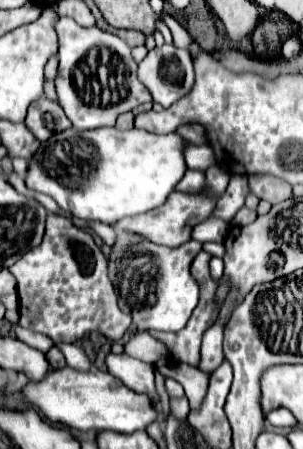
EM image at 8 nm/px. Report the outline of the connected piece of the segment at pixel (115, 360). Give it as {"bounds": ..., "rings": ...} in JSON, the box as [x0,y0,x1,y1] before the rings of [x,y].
{"bounds":[106,352,158,400],"rings":[[[110,352],[106,356],[106,366],[112,376],[122,380],[134,392],[144,392],[144,394],[150,394],[152,400],[158,400],[158,394],[154,390],[154,366],[152,364],[136,360],[124,352],[122,354]]]}

